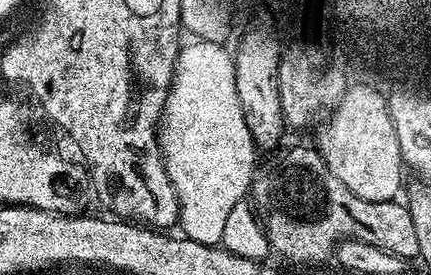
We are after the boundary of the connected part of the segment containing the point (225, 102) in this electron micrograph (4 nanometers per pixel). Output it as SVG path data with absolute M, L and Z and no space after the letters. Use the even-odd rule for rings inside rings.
M190 41L187 47L185 44L179 50L170 92L164 101L158 125L158 148L162 150L162 160L166 162L166 172L178 198L181 234L209 247L221 244L228 213L233 206L247 198L256 173L256 148L244 121L244 109L240 109L240 97L236 93L234 57L226 49L220 43Z

